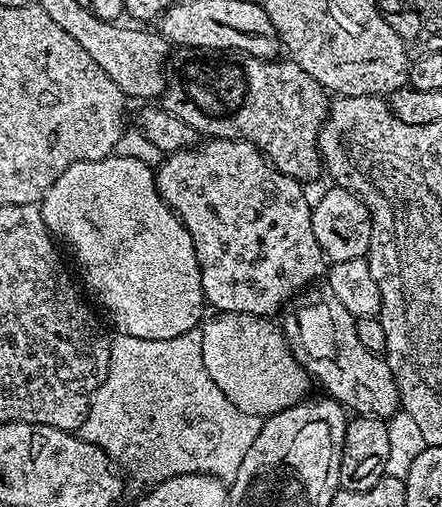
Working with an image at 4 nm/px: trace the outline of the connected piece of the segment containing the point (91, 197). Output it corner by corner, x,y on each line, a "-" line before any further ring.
121,155
67,166
39,201
41,217
58,241
66,240
73,247
73,256
85,271
86,286
97,295
120,335
140,340
179,338
202,323
201,307
207,304
193,239
163,202
154,169
133,156

